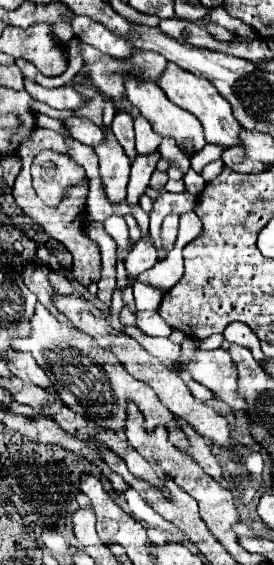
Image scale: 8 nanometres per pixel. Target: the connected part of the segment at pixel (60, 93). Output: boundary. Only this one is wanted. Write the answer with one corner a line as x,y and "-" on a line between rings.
25,80
25,90
29,92
29,96
33,96
33,100
37,102
45,102
49,104
51,108
57,108
57,110
77,110
79,106
85,104
85,96
81,96
79,92
73,90
73,86
61,86
61,88
43,88
31,80

